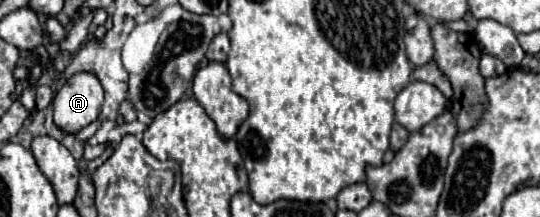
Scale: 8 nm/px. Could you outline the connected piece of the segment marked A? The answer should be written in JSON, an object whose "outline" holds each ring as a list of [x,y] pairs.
{"outline":[[[75,73],[59,89],[53,99],[53,119],[67,131],[77,133],[89,123],[97,121],[103,101],[103,85],[95,73]]]}

